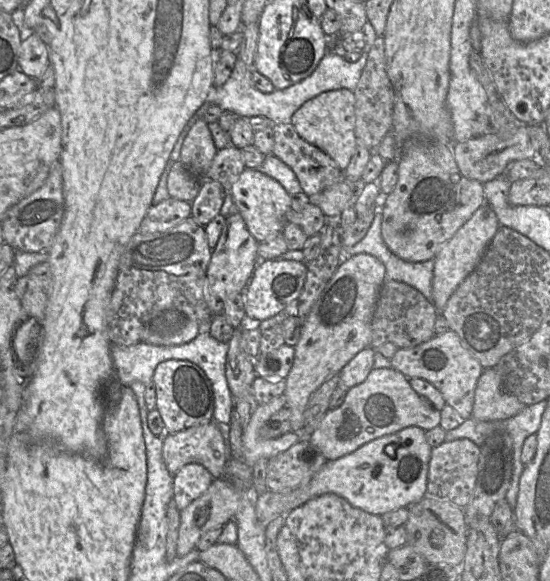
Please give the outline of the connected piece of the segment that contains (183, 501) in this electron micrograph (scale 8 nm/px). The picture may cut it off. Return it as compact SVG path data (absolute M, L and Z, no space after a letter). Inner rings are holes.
M190 463L184 465L174 475L174 500L179 511L199 498L211 485L214 478L202 465Z

